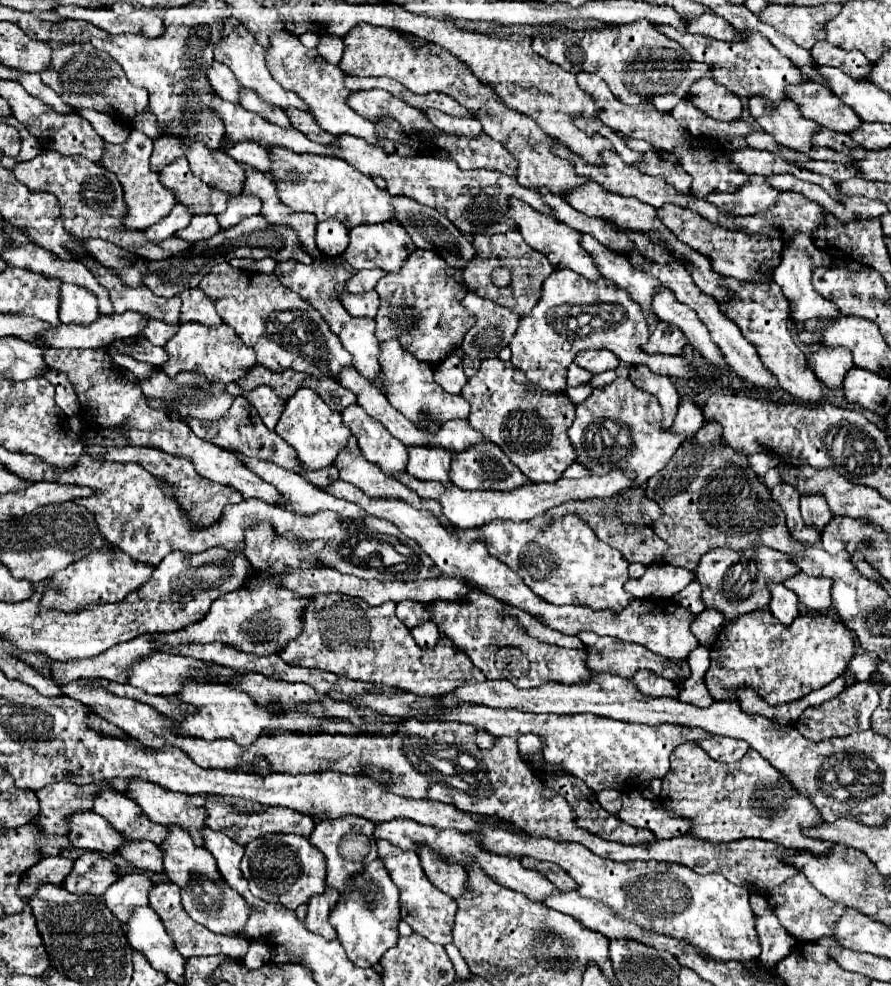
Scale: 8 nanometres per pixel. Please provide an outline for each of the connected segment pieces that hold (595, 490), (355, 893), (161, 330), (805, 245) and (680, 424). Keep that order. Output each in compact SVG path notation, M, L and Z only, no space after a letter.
M400 474L396 476L400 482L404 482L406 486L410 486L414 492L420 494L420 498L432 498L438 500L442 504L442 510L446 514L446 518L450 522L454 522L454 526L458 528L474 528L474 526L482 526L482 522L490 522L494 518L502 518L502 520L514 520L514 522L524 522L524 520L532 520L536 514L560 506L564 502L570 500L586 500L586 498L608 498L614 496L618 490L624 488L632 488L630 486L630 478L626 478L626 474L606 474L606 476L584 476L578 480L568 480L568 478L560 478L556 482L544 482L544 484L534 484L534 486L522 486L518 490L510 490L510 492L494 492L494 490L474 490L474 492L466 492L460 490L456 486L450 486L450 490L442 490L442 486L438 486L436 482L418 482L414 478L410 478L410 474Z
M382 858L370 862L360 874L352 878L354 890L342 892L336 904L330 910L330 924L334 926L338 940L342 942L346 954L356 962L356 966L370 968L376 966L382 954L396 946L398 942L398 922L400 922L400 906L398 906L398 888L390 882L388 870Z
M148 320L146 326L140 330L140 336L144 336L146 340L150 340L156 346L164 346L174 334L176 334L178 326L168 326L162 320Z
M798 234L798 238L794 238L794 242L790 242L790 246L784 246L784 252L782 252L782 262L780 266L774 268L774 282L782 288L784 296L788 298L790 302L790 318L796 320L796 322L808 322L808 320L818 320L818 318L824 318L824 320L836 320L840 316L840 310L838 306L834 306L832 300L826 300L824 296L820 296L814 288L812 288L812 272L820 266L848 266L850 270L864 270L868 268L868 264L860 264L860 262L848 262L848 260L840 260L836 258L836 262L822 250L816 250L812 238L806 238L806 234Z
M684 398L678 406L678 414L674 418L674 424L670 426L670 432L682 434L682 436L686 436L686 440L692 440L702 426L704 426L702 410L698 406L694 406L690 398Z

